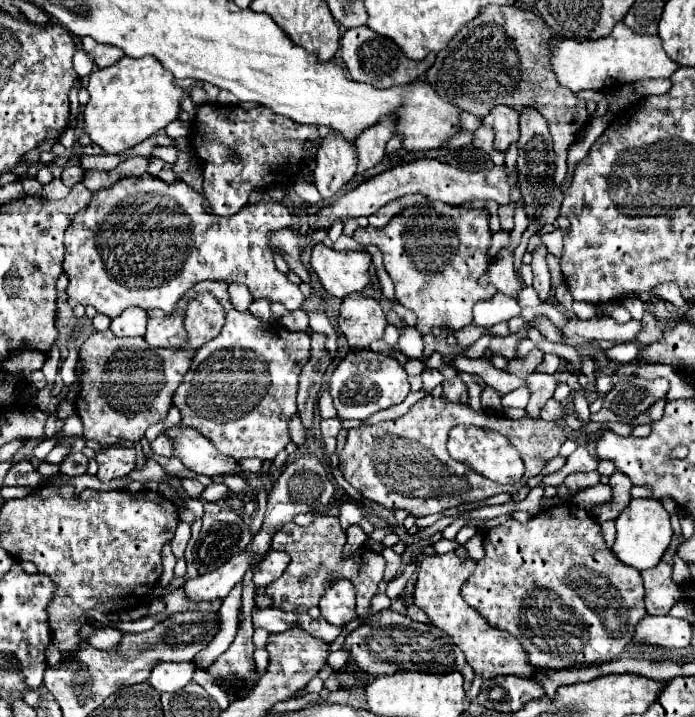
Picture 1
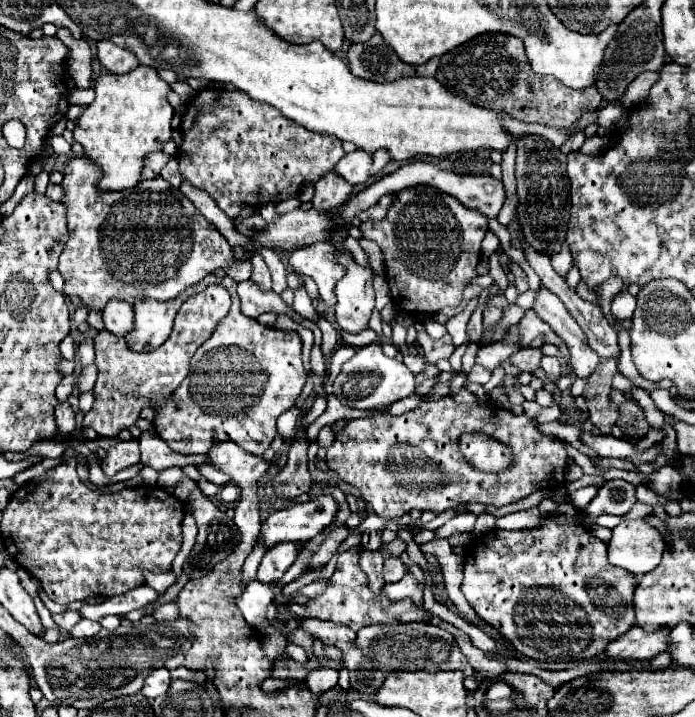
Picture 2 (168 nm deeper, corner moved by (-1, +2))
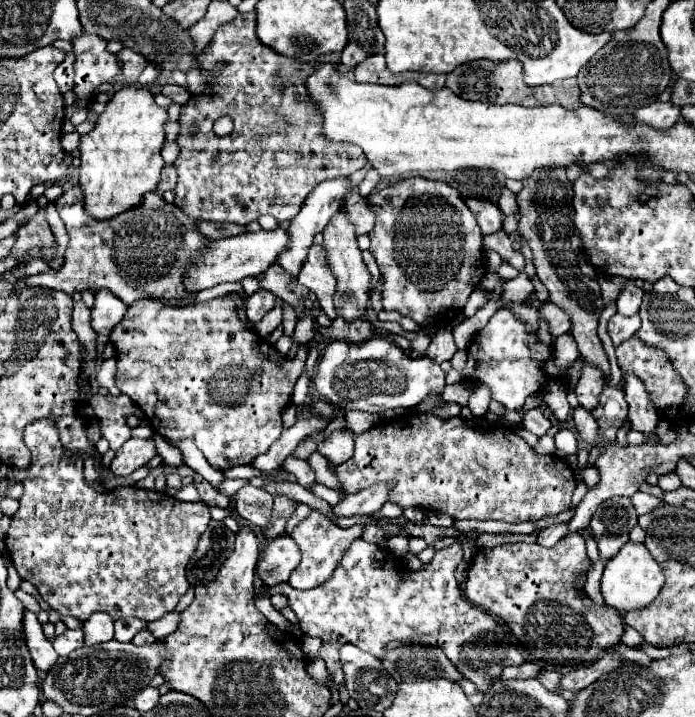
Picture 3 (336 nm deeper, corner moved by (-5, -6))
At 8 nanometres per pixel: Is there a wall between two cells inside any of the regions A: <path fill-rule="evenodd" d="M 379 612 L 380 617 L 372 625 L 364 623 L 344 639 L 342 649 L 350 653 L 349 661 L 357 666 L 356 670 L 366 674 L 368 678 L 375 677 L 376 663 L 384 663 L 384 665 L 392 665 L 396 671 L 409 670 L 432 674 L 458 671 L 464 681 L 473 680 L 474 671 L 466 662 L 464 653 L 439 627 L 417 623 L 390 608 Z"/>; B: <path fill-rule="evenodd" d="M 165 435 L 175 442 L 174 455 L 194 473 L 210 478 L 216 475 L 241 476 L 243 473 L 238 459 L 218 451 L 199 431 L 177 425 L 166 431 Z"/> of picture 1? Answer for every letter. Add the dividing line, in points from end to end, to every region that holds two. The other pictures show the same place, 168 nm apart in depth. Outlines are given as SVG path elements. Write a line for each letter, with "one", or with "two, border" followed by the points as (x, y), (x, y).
A: one
B: one

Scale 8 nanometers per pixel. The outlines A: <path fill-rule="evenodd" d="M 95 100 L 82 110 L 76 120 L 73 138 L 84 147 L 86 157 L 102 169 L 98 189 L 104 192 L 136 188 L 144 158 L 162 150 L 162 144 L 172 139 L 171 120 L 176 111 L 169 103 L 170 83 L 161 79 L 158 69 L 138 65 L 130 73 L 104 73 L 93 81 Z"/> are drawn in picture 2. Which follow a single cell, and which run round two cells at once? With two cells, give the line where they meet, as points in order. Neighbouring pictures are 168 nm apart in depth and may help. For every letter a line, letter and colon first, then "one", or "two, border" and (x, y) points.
A: one

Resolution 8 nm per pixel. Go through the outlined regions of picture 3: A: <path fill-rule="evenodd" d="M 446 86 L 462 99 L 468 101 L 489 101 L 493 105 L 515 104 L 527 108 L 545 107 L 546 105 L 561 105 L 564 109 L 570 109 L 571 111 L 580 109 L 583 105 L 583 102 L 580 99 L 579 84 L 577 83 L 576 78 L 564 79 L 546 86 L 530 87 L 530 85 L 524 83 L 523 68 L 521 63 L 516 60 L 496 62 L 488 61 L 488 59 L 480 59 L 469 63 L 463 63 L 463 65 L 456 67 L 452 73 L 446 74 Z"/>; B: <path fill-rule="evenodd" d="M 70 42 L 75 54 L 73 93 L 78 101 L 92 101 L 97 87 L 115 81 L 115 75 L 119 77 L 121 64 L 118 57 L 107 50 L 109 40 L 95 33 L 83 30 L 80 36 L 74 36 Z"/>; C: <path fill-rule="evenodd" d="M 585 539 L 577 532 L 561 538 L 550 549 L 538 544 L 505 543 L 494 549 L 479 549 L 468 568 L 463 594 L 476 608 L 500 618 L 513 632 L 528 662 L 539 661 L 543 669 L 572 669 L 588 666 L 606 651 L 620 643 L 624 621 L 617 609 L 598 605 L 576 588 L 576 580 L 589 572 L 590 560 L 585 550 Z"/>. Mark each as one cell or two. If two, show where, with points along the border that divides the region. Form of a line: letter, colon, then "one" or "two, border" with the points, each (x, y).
A: one
B: one
C: one

